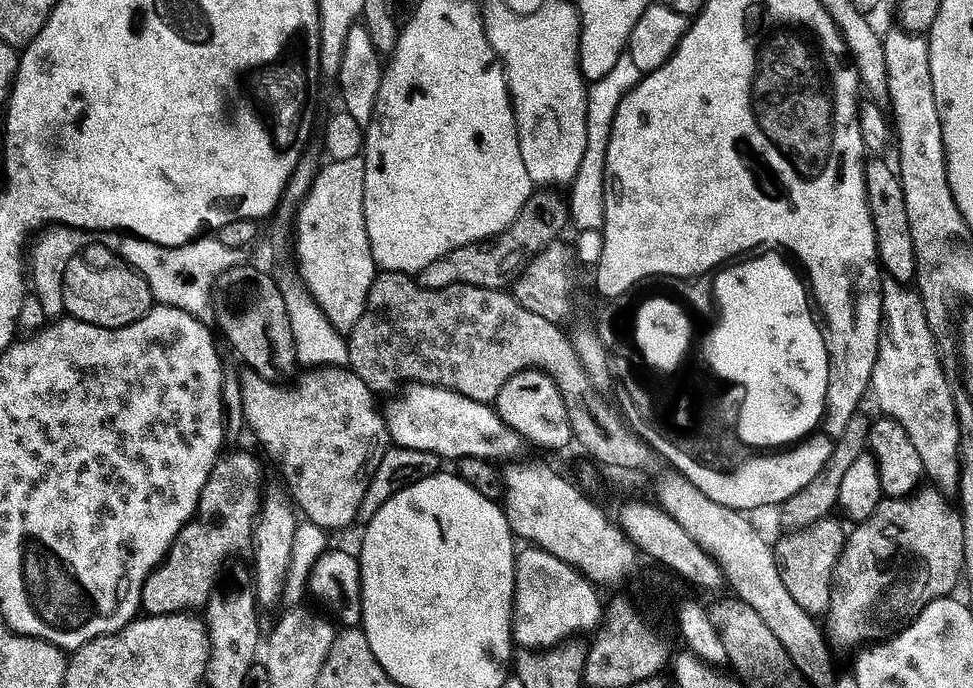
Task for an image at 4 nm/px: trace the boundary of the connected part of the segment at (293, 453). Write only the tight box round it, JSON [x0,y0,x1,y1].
[240,367,390,534]

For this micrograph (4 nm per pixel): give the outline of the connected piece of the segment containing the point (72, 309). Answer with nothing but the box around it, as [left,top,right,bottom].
[65,247,149,328]

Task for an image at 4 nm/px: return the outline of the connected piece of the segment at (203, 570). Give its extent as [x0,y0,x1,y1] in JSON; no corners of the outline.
[140,452,264,616]

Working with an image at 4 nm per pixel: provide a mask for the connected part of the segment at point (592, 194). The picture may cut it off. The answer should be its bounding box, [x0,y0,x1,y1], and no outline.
[568,55,642,233]

